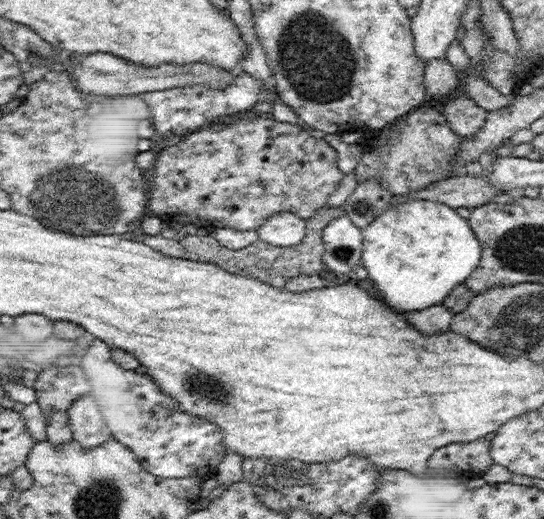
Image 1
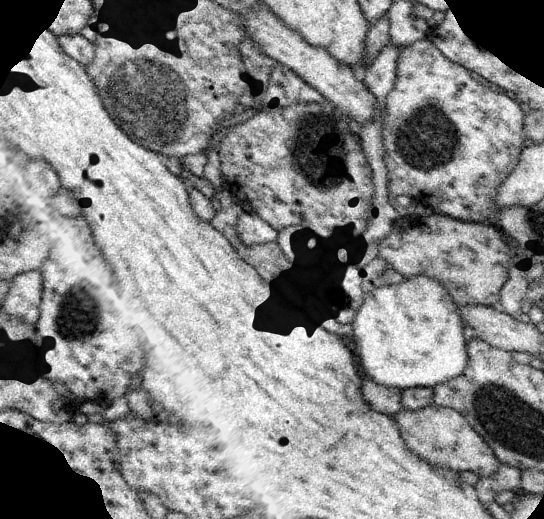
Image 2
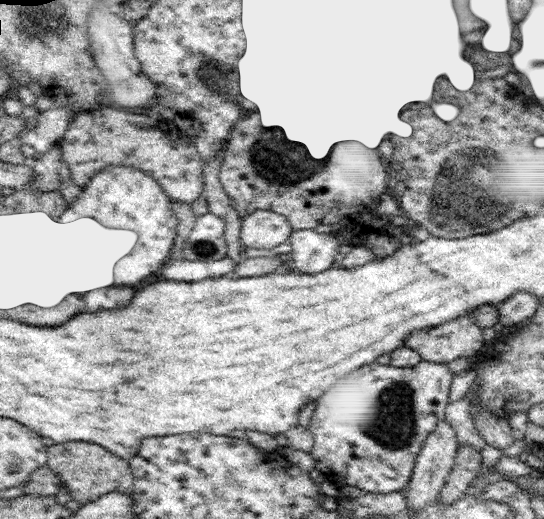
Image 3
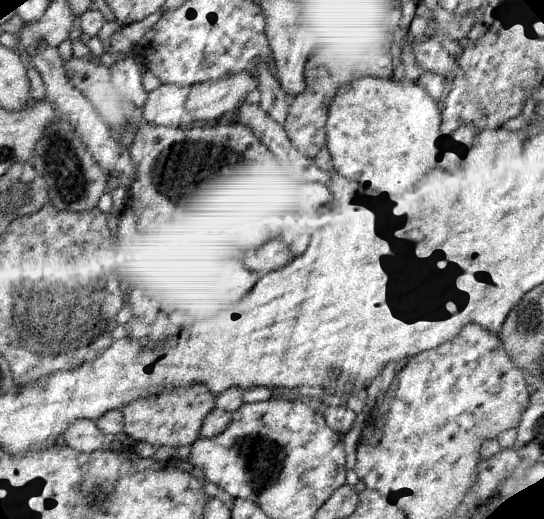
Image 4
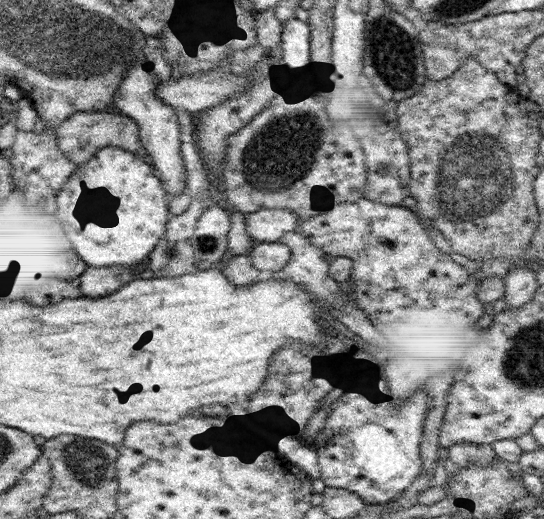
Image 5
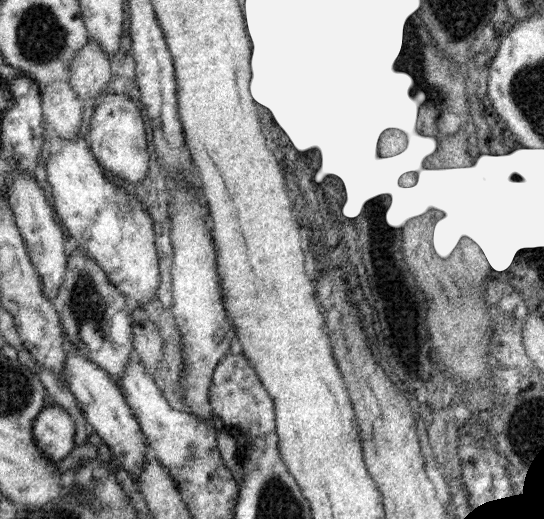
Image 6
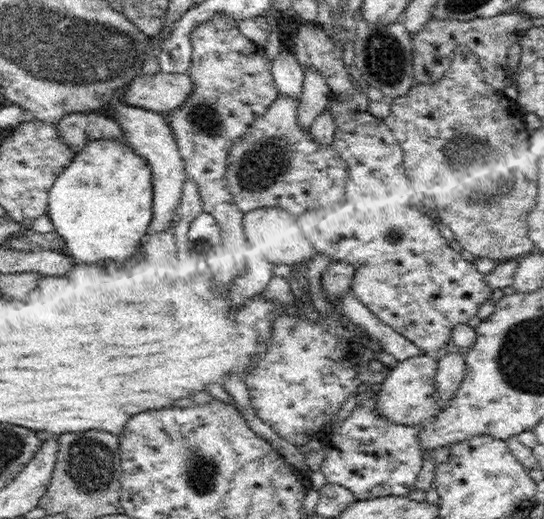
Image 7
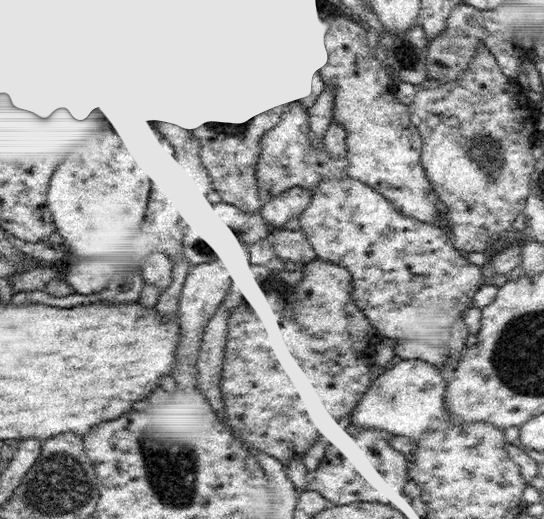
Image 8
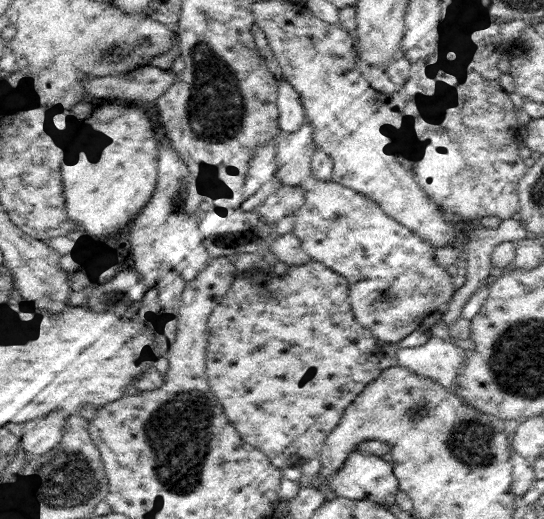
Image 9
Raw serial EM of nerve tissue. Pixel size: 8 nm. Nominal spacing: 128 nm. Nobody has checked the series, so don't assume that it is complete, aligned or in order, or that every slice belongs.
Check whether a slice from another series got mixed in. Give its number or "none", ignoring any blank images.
6

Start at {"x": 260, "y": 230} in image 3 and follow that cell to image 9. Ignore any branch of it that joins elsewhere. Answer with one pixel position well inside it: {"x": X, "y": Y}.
{"x": 286, "y": 201}

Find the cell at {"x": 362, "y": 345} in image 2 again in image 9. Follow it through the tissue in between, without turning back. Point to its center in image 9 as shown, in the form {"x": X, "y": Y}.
{"x": 111, "y": 168}

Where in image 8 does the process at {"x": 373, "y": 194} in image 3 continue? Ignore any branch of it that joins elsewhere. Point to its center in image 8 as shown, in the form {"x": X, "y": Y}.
{"x": 288, "y": 160}

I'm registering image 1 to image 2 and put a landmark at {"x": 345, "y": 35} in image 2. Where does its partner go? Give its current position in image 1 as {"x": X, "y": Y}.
{"x": 198, "y": 30}

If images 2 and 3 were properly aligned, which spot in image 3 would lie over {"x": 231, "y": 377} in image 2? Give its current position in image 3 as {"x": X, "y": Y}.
{"x": 245, "y": 376}

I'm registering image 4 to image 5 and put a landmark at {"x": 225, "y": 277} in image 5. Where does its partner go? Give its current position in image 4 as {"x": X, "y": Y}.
{"x": 310, "y": 246}

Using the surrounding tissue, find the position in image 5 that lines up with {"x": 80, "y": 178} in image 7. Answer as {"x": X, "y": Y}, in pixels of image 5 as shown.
{"x": 88, "y": 175}

